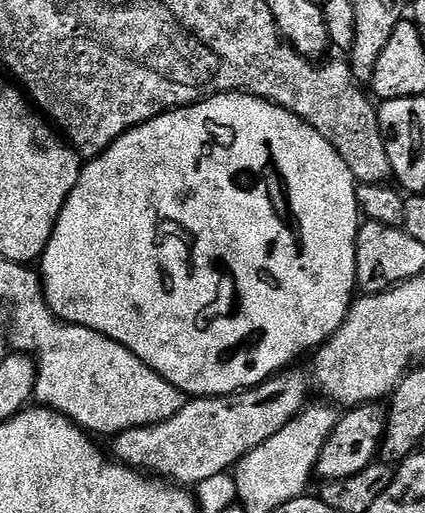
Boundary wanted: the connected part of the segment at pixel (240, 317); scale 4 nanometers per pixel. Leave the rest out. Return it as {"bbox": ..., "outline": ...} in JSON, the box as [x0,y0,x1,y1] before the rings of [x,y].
{"bbox":[40,91,360,397],"outline":[[[228,91],[224,95],[213,95],[211,99],[201,99],[200,102],[192,104],[190,107],[178,107],[174,111],[166,111],[162,115],[156,116],[152,121],[141,123],[139,127],[133,127],[128,133],[124,133],[113,143],[103,155],[96,159],[89,160],[82,168],[82,176],[78,179],[76,189],[66,198],[64,209],[54,226],[52,237],[44,249],[40,260],[40,278],[42,280],[42,290],[46,292],[46,304],[54,311],[54,316],[63,323],[69,323],[76,327],[87,327],[128,349],[148,369],[160,373],[164,381],[176,385],[182,394],[187,397],[209,397],[212,395],[235,395],[238,391],[247,391],[249,387],[259,387],[266,379],[280,371],[287,370],[291,366],[293,359],[298,359],[302,354],[313,352],[322,346],[327,339],[330,339],[336,329],[346,320],[347,313],[350,312],[350,305],[356,298],[356,241],[358,240],[358,229],[360,226],[360,212],[358,209],[358,187],[354,174],[344,165],[344,157],[312,129],[300,117],[296,117],[288,109],[277,107],[275,103],[269,103],[267,99],[261,99],[255,95],[244,95],[241,91]]]}

